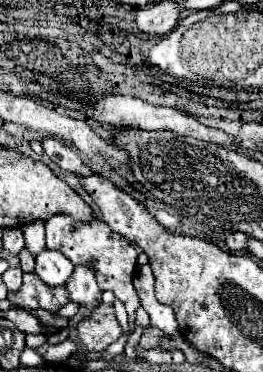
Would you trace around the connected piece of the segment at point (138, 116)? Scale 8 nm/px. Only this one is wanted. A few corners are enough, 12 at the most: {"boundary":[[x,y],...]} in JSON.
{"boundary":[[109,95],[95,119],[117,129],[175,131],[209,143],[237,139],[171,107]]}

